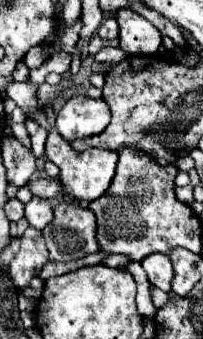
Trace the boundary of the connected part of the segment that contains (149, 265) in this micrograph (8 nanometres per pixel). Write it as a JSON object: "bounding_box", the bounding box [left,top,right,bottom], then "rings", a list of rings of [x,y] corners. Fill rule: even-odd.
{"bounding_box":[140,255,172,291],"rings":[[[148,255],[148,259],[142,259],[140,265],[148,273],[148,279],[152,285],[156,285],[162,291],[170,291],[172,287],[172,263],[168,263],[168,255]]]}

